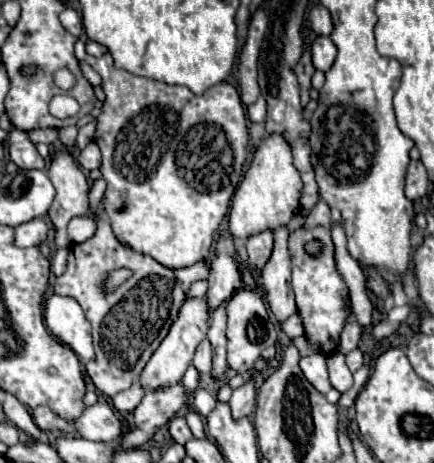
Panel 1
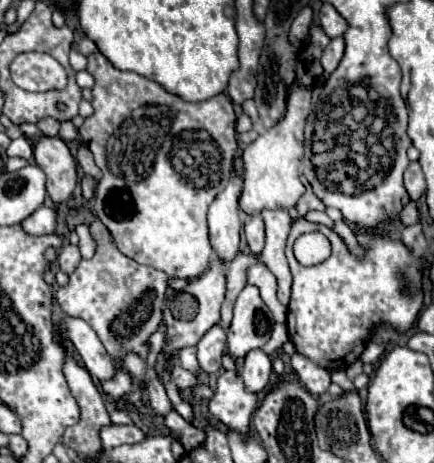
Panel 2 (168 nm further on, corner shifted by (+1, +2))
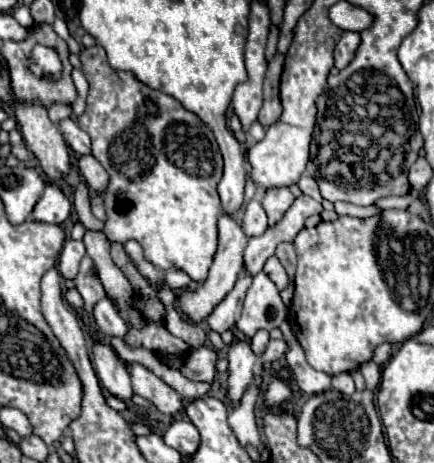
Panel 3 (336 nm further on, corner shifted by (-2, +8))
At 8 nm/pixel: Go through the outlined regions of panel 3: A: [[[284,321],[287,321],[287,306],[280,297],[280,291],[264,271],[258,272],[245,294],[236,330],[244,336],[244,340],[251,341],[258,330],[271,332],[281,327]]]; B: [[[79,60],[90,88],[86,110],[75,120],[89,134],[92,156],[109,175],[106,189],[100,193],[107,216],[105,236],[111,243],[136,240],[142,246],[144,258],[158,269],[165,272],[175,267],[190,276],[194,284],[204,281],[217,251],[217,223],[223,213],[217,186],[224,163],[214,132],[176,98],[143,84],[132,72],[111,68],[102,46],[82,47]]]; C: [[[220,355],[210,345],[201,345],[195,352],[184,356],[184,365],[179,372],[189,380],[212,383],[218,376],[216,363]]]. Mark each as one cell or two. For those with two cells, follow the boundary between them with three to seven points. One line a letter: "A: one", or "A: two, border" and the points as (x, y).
A: one
B: one
C: one

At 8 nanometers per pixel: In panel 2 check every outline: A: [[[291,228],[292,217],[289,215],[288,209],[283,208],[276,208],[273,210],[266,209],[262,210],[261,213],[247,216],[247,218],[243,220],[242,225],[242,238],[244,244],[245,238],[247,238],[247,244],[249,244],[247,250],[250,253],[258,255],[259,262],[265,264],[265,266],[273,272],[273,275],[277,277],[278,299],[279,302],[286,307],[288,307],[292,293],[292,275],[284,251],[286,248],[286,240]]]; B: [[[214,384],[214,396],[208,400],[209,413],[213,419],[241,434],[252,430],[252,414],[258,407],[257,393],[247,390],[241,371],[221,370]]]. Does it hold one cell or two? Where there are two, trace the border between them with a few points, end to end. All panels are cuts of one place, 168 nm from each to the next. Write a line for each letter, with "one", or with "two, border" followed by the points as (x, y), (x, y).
A: two, border (260, 213), (264, 225), (264, 243), (262, 250), (257, 254)
B: one

